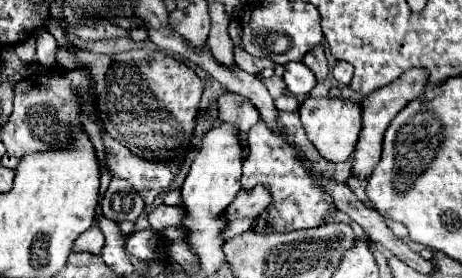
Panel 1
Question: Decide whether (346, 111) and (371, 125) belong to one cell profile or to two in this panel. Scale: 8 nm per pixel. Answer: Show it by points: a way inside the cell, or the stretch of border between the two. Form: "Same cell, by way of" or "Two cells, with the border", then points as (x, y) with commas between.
Two cells, with the border (351, 159), (354, 150), (356, 149), (356, 142), (358, 142), (360, 130), (362, 129), (361, 105)

